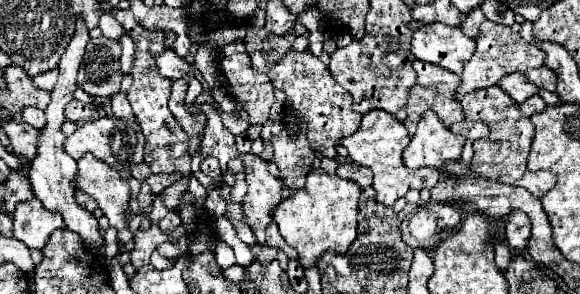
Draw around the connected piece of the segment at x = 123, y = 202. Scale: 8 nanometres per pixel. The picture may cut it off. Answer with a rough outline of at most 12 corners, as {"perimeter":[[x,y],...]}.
{"perimeter":[[87,153],[79,159],[77,189],[89,193],[117,229],[119,247],[133,251],[125,219],[129,183]]}

